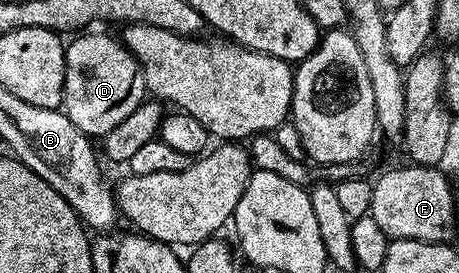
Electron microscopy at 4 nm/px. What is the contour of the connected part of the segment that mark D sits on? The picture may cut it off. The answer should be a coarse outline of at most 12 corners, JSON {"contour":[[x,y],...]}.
{"contour":[[120,38],[65,49],[65,116],[104,137],[146,102]]}

